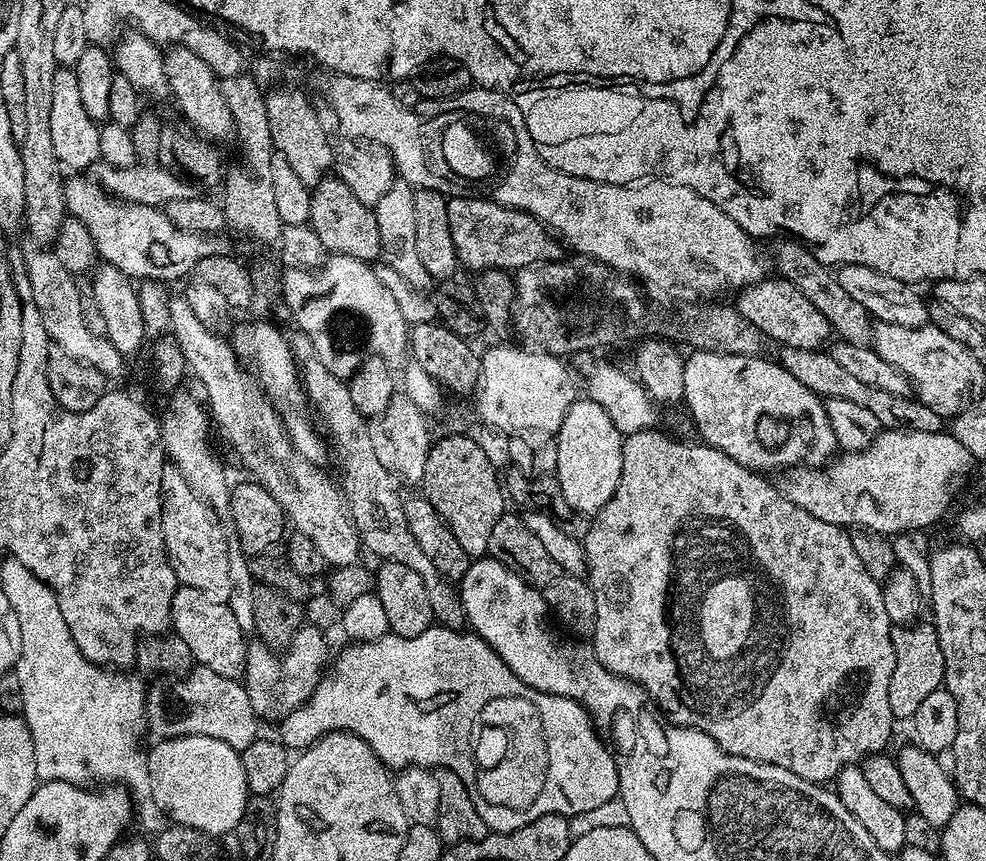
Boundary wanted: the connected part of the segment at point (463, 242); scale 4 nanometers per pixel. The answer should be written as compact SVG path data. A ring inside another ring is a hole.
M472 194L453 195L447 201L446 207L450 230L452 231L452 238L456 244L459 259L463 263L465 260L472 268L480 268L479 270L509 270L508 268L528 268L531 264L543 266L549 262L560 260L561 241L553 235L548 225L528 212L523 212L517 208L508 208L504 204L499 204L494 198L483 200L482 197L472 196Z

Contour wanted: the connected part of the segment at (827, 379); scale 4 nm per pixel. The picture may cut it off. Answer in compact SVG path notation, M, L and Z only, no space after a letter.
M781 347L778 355L779 363L790 374L794 374L794 378L798 378L798 382L802 382L802 386L806 386L813 394L823 398L825 401L834 398L846 398L846 402L854 402L857 406L863 406L865 410L874 413L874 418L878 418L878 422L888 430L903 430L905 432L943 432L946 428L945 417L939 416L934 410L930 410L930 406L926 406L911 395L903 396L902 394L890 394L890 390L882 390L878 386L870 386L866 382L862 382L859 378L854 378L854 374L850 374L850 370L846 370L846 366L842 366L842 362L838 362L833 358L831 351L828 350L802 350L801 348Z

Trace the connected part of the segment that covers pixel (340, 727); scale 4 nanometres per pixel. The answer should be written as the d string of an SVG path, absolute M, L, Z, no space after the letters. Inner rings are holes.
M433 626L418 638L387 634L376 641L352 642L348 646L349 648L340 652L340 665L332 673L329 671L309 700L301 708L296 708L285 716L279 725L280 732L284 735L283 743L289 749L311 748L317 740L323 740L326 734L351 734L364 740L389 770L405 769L409 765L432 770L436 768L435 764L441 764L441 769L458 774L458 778L462 778L464 785L474 793L478 814L482 814L482 822L486 822L492 832L513 832L546 814L571 818L617 799L620 783L616 758L609 745L600 741L601 733L594 727L588 711L574 700L539 692L519 680L510 670L510 666L506 666L506 662L498 658L498 654L482 637L468 630ZM498 700L514 700L512 714L520 718L518 722L522 722L522 702L528 702L536 710L540 720L540 736L544 746L544 778L536 796L526 806L518 808L488 800L480 788L480 772L484 770L484 764L478 758L480 722L484 710ZM516 700L522 700L520 716L516 712Z

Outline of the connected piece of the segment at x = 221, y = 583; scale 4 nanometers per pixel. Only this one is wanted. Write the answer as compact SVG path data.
M173 466L165 467L162 490L162 534L177 581L185 588L202 590L214 602L227 604L231 594L229 533L220 525L223 524L221 516L190 488L190 483Z

